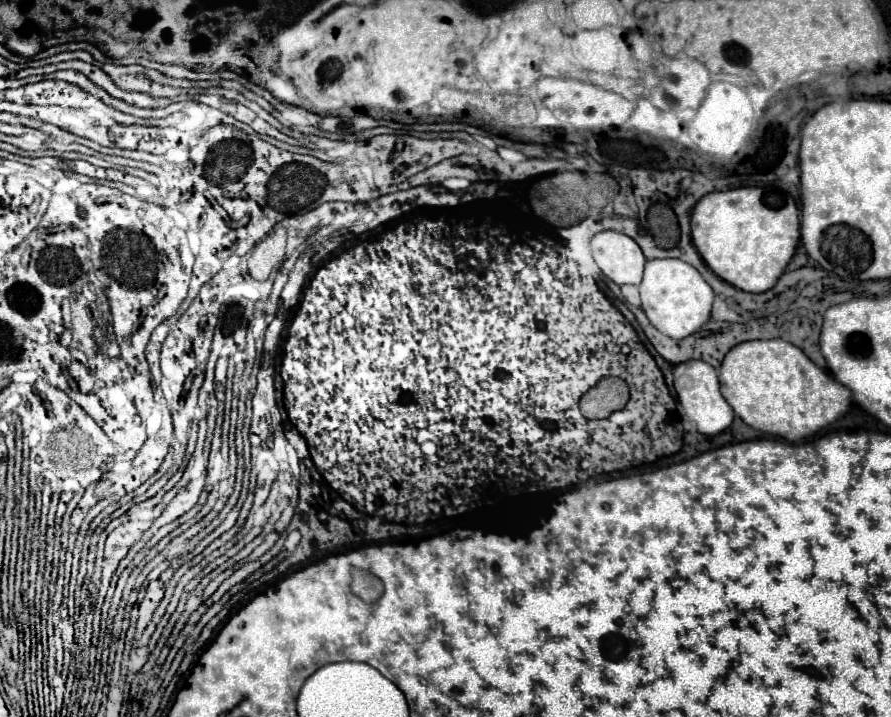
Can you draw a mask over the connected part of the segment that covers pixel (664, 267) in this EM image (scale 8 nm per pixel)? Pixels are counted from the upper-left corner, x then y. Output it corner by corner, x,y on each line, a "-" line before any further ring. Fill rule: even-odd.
675,258
663,260
649,260
645,264
643,282
639,284
641,294
641,308
647,314
649,322
669,338
681,340
697,332
711,314
713,304
713,290
703,280
703,276
687,262

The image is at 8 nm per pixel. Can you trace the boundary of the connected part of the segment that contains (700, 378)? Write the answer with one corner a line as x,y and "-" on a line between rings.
689,360
689,362
679,364
673,374
675,374
673,384
677,390
677,400
679,400
685,416
689,416
695,422
697,432
707,434
707,436
715,436
731,426
735,414
719,390
719,376
711,364
707,364
703,360

